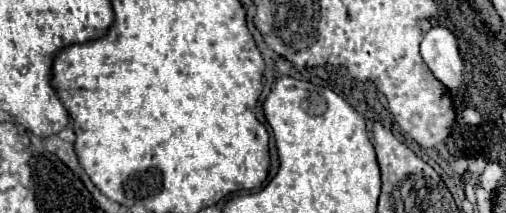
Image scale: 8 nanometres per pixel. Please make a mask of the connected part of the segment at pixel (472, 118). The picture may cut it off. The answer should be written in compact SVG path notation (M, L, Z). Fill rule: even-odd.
M466 107L466 109L462 109L460 111L460 117L462 117L462 121L464 121L464 125L468 125L468 127L476 127L476 125L480 125L480 115L472 109L472 107Z

